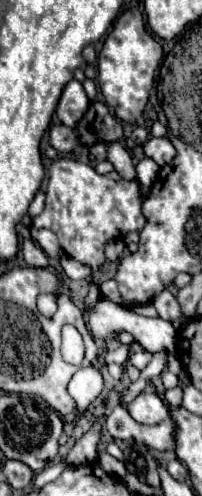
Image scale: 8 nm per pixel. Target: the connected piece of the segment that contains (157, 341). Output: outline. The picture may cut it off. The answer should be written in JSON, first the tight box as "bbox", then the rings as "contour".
{"bbox":[88,297,178,351],"contour":[[[100,297],[90,309],[88,309],[88,323],[90,323],[90,331],[96,339],[106,339],[108,335],[112,333],[120,333],[122,331],[130,333],[134,340],[138,342],[146,351],[174,351],[176,349],[176,337],[178,337],[178,331],[174,329],[172,323],[160,319],[160,317],[144,317],[144,315],[138,315],[130,309],[124,309],[116,303],[112,303],[110,299],[106,297]]]}

